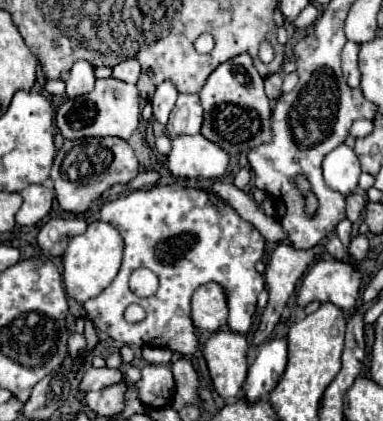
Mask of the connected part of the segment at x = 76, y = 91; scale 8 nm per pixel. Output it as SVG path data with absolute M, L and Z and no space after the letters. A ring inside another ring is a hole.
M79 61L73 65L71 75L67 79L67 97L79 97L85 93L93 91L93 83L95 83L95 75L93 75L93 67L87 61Z

